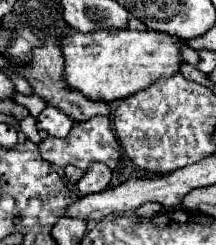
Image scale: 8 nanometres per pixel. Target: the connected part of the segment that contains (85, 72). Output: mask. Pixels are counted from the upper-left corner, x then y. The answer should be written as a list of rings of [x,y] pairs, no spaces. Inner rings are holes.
[[[93,31],[69,33],[61,41],[65,81],[93,101],[117,101],[143,91],[159,77],[173,77],[183,63],[181,39],[157,31]]]

